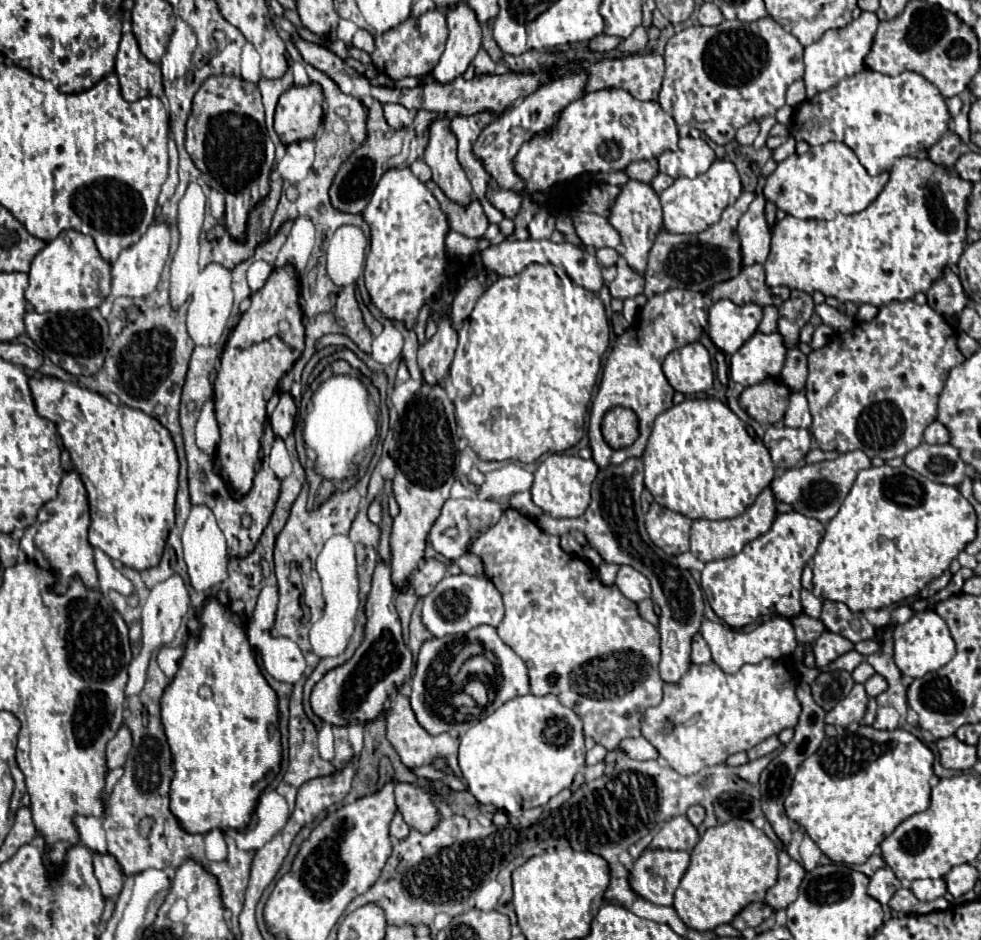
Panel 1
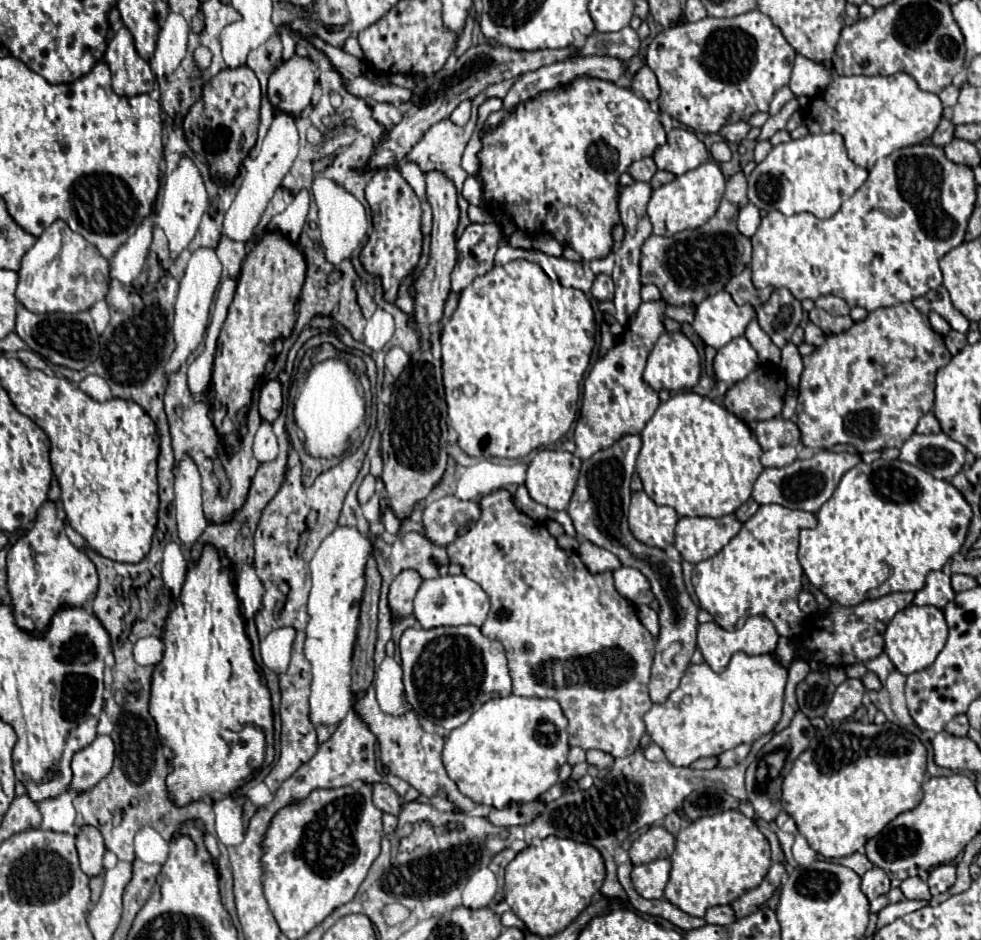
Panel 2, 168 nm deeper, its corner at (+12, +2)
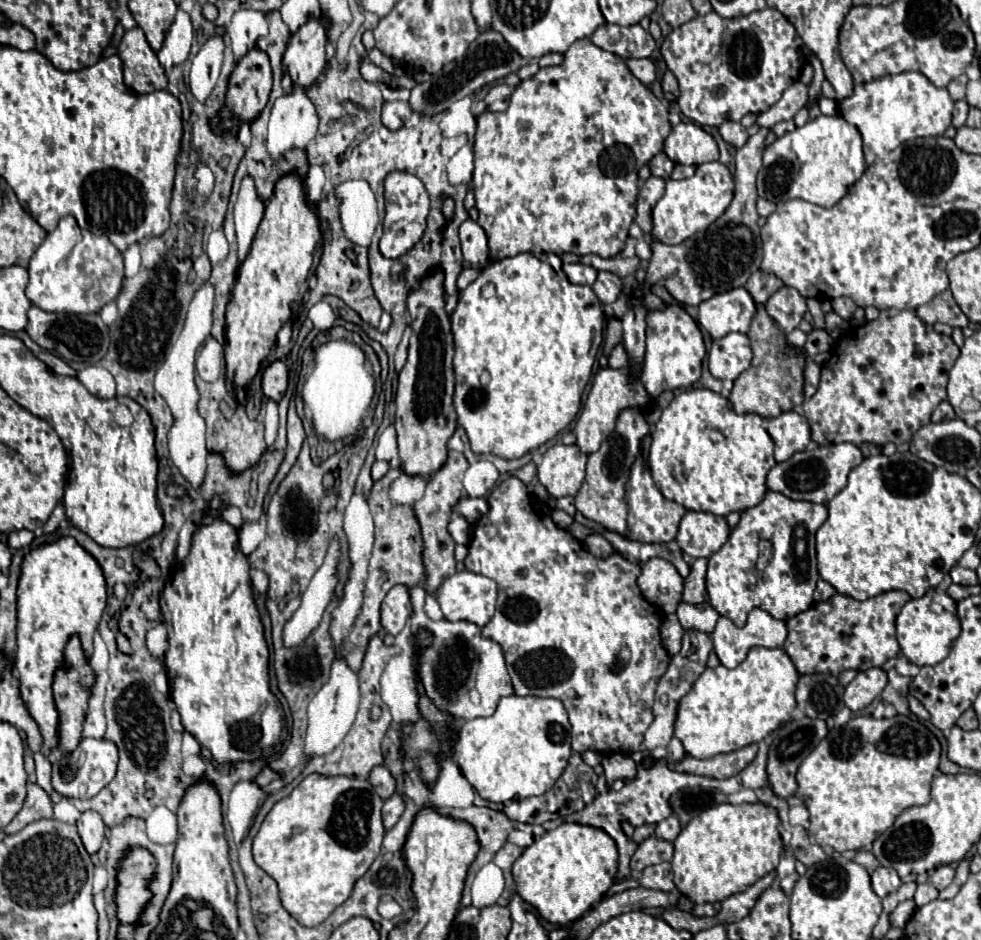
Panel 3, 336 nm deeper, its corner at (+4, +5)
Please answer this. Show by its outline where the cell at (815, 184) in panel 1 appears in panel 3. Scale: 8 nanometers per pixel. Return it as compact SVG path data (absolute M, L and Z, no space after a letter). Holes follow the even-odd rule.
M820 115L814 121L808 121L804 127L796 127L792 133L786 133L784 137L776 139L770 147L764 151L762 169L758 171L758 195L762 199L768 199L772 203L788 201L788 199L804 199L808 203L820 205L820 207L834 207L848 191L850 187L864 175L866 161L862 155L862 141L860 131L852 129L846 121L840 121L840 115Z

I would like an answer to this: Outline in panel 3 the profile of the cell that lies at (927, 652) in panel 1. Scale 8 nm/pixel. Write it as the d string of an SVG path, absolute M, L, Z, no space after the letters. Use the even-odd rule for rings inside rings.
M936 587L932 593L926 593L920 599L910 599L902 611L896 617L896 629L898 629L898 643L902 649L902 655L918 665L936 665L940 663L950 649L950 643L960 635L960 621L956 615L956 603L946 595L942 587Z

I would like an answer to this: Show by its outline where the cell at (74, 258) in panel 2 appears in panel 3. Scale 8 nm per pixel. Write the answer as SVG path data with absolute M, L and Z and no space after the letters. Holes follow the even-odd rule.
M62 217L58 227L46 235L44 243L34 251L30 265L30 283L26 287L26 297L40 309L48 313L98 313L108 301L114 301L122 289L124 265L122 253L104 235L94 235L90 231L80 231L74 217Z

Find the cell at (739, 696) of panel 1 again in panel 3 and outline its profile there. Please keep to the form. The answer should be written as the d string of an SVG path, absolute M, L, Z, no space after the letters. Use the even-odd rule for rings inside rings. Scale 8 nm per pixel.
M752 647L746 659L734 669L726 669L724 665L706 667L678 703L674 737L678 737L686 753L696 759L708 759L758 743L790 721L796 709L796 683L798 671L784 649Z

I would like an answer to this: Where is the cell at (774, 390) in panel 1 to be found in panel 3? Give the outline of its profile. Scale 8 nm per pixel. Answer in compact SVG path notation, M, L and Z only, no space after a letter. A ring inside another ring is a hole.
M758 305L758 313L752 321L752 329L750 329L748 337L752 341L754 359L752 359L750 369L746 369L734 381L734 389L728 397L734 411L736 413L756 413L760 417L778 417L780 413L792 411L792 407L802 405L802 401L804 401L804 393L802 393L804 357L800 353L796 355L788 347L782 331L772 323L768 313L764 311L764 305Z

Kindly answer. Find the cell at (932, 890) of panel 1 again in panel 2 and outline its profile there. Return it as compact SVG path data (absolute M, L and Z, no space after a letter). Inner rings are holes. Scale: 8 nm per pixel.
M906 878L906 880L902 880L900 890L904 892L904 896L908 900L930 900L930 890L928 890L926 882L922 882L920 878Z

